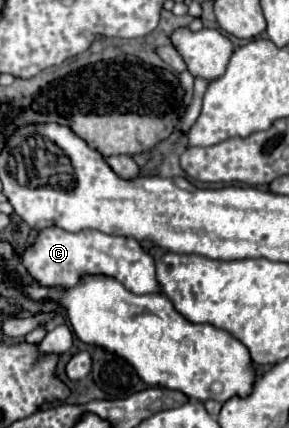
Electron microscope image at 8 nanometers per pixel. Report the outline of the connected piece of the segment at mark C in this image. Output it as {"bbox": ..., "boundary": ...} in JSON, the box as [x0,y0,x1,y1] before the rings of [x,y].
{"bbox":[23,227,159,293],"boundary":[[[59,227],[43,229],[37,241],[23,255],[23,265],[29,271],[29,275],[37,279],[41,285],[73,287],[81,275],[99,273],[121,281],[133,293],[159,291],[153,257],[141,247],[141,243],[133,237],[107,235],[97,229],[83,229],[77,233],[69,233]]]}

